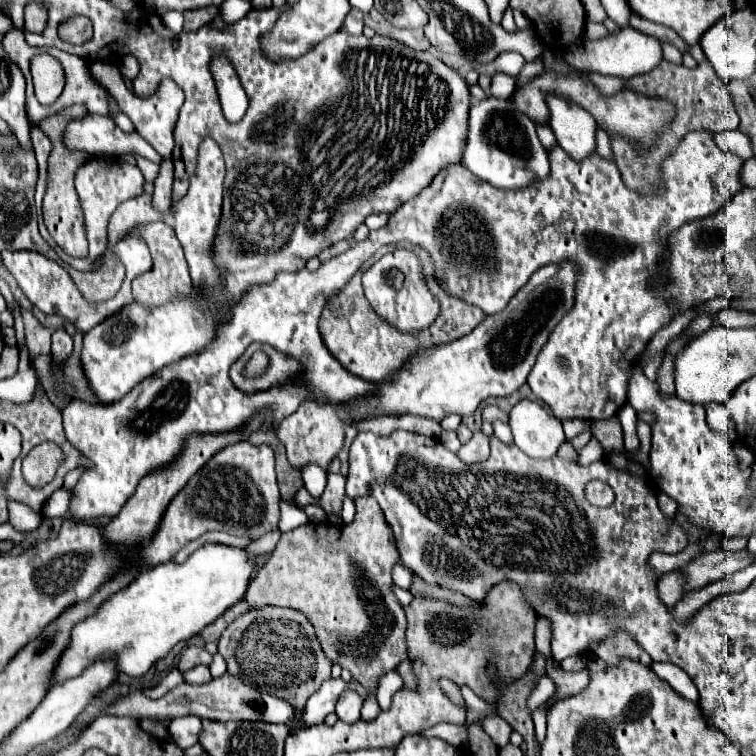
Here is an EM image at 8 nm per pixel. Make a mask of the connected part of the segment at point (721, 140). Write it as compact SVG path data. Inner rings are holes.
M739 130L717 134L717 144L719 144L721 150L727 150L729 156L731 156L731 154L739 154L739 158L743 158L743 160L747 160L747 158L753 156L749 136L745 136L745 134L739 132Z

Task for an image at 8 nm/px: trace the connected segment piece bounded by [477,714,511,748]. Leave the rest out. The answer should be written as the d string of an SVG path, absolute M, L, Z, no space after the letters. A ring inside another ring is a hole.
M491 714L491 716L481 718L477 724L489 734L489 738L493 738L493 742L495 742L497 748L503 748L503 746L509 744L511 726L503 718L497 718L495 714Z

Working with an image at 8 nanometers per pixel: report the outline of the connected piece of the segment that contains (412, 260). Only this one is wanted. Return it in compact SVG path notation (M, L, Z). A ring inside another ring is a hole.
M395 250L393 254L387 254L381 260L377 260L369 270L363 272L363 288L365 288L365 296L367 296L369 304L371 306L383 306L383 308L379 308L379 314L385 320L389 320L389 324L397 326L399 330L417 332L417 330L429 326L437 316L439 302L429 292L429 288L425 286L423 278L421 278L421 272L419 272L419 260L417 260L413 250ZM391 270L399 270L399 272L405 274L405 282L403 282L401 290L395 290L389 284L389 272ZM395 312L399 312L401 318L397 318Z

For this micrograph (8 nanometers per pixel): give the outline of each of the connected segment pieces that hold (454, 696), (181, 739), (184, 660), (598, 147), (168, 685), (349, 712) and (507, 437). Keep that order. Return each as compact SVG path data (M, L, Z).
M441 678L439 682L441 682L441 684L439 684L439 688L443 690L443 694L447 694L447 696L453 700L453 704L459 704L459 706L467 708L467 704L465 704L465 700L463 700L463 696L461 696L459 688L457 688L457 686L455 686L451 680L447 680L447 678Z
M173 718L169 724L169 732L179 748L195 746L201 734L201 720L199 718Z
M197 646L185 648L179 658L179 670L185 672L185 670L191 670L193 666L199 666L199 664L205 664L205 666L211 664L211 658L207 658L207 652Z
M597 128L595 132L595 152L603 158L611 160L611 146L609 146L609 136L605 134L603 128Z
M173 668L155 688L149 688L149 690L143 690L143 694L147 698L161 698L163 694L167 694L169 690L173 690L177 684L181 684L183 678L181 678L181 672L177 668Z
M345 692L339 702L337 702L337 708L335 708L335 714L339 716L341 722L347 722L347 724L353 724L359 720L359 710L363 706L363 698L357 696L355 692Z
M493 422L493 430L495 430L495 436L497 436L503 444L507 444L507 446L511 446L511 444L513 444L511 428L509 428L507 424L503 424L503 422Z

